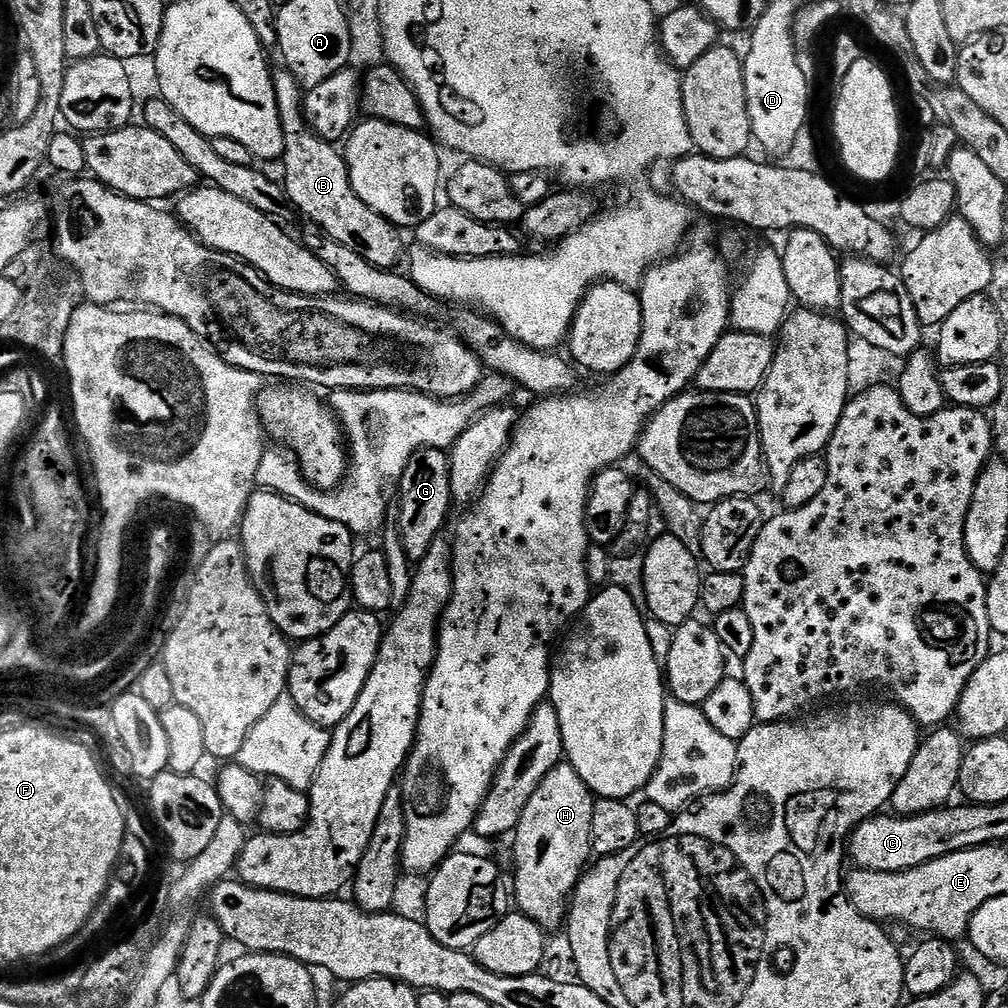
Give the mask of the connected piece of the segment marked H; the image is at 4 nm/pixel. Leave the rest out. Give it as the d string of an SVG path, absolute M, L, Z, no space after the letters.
M561 762L554 770L550 770L550 774L546 774L546 778L542 778L542 782L538 786L538 790L534 790L534 798L530 798L530 802L526 806L526 810L522 814L522 818L518 822L514 839L516 839L516 892L514 888L514 904L524 915L529 916L535 924L540 925L545 930L551 930L565 923L566 913L570 907L570 897L576 890L576 885L580 883L580 877L585 871L586 865L589 863L588 856L593 855L592 839L590 838L590 818L594 814L594 794L586 786L586 782L582 782L582 778L572 769L572 765L567 762Z

